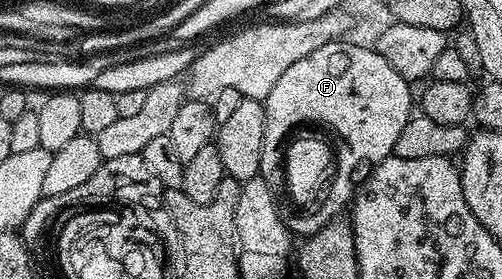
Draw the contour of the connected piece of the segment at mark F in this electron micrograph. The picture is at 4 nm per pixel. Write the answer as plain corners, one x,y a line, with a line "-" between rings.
347,40
329,42
316,52
308,52
280,80
276,80
276,88
272,88
270,95
265,98
266,123
264,124
264,152
260,152
260,176
268,184
268,188
275,196
281,196
284,192
284,183
282,183
282,174
284,164
282,164
282,138
288,137
291,130
298,129
308,120
317,120
322,118
322,122
330,122
330,126
338,126
342,130
342,170
350,174
350,166
361,167
365,162
377,164
395,153
398,141
400,140
400,131
404,124
412,117
410,110
410,90
411,83
407,82
384,56
378,54
377,49
368,47
354,47

